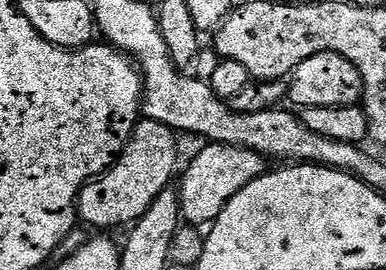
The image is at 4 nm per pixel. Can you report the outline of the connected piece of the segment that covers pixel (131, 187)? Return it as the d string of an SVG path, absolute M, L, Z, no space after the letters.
M146 118L140 119L129 138L129 142L123 147L123 152L119 155L119 159L102 176L92 180L90 184L85 185L79 191L77 201L78 219L82 223L84 220L85 223L99 228L95 230L119 228L122 224L130 226L139 220L141 214L145 214L145 210L149 210L153 200L172 183L171 175L175 172L175 139L177 139L176 133L169 126Z

